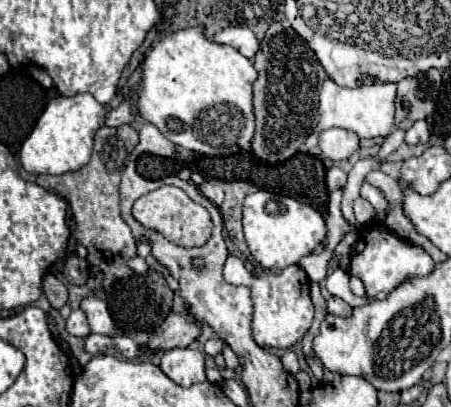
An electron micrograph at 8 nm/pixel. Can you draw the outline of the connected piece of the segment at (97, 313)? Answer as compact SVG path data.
M87 296L81 300L81 310L85 312L91 332L97 334L113 334L117 330L117 326L111 320L111 314L107 310L107 304L103 300L99 300L97 296Z

